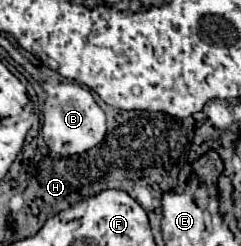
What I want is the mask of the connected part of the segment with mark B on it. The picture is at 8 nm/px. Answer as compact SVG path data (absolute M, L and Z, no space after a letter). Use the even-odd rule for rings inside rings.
M60 82L60 84L42 84L48 92L48 98L44 102L44 124L42 124L42 136L50 150L70 156L70 154L82 154L96 144L104 140L106 134L106 114L92 98L90 90L74 84L74 82Z

